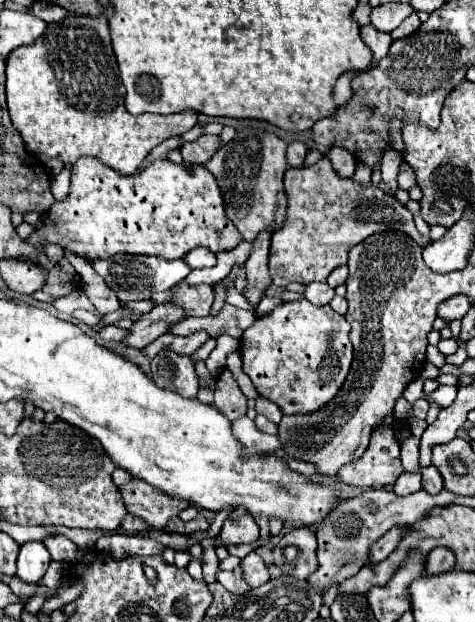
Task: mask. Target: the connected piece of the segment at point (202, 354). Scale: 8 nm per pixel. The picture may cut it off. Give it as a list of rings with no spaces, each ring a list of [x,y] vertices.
[[[210,337],[209,340],[207,340],[207,342],[205,342],[205,344],[201,346],[201,348],[199,348],[199,350],[197,350],[191,355],[193,363],[195,364],[197,360],[205,361],[208,358],[209,354],[213,351],[215,346],[216,346],[216,339]]]

